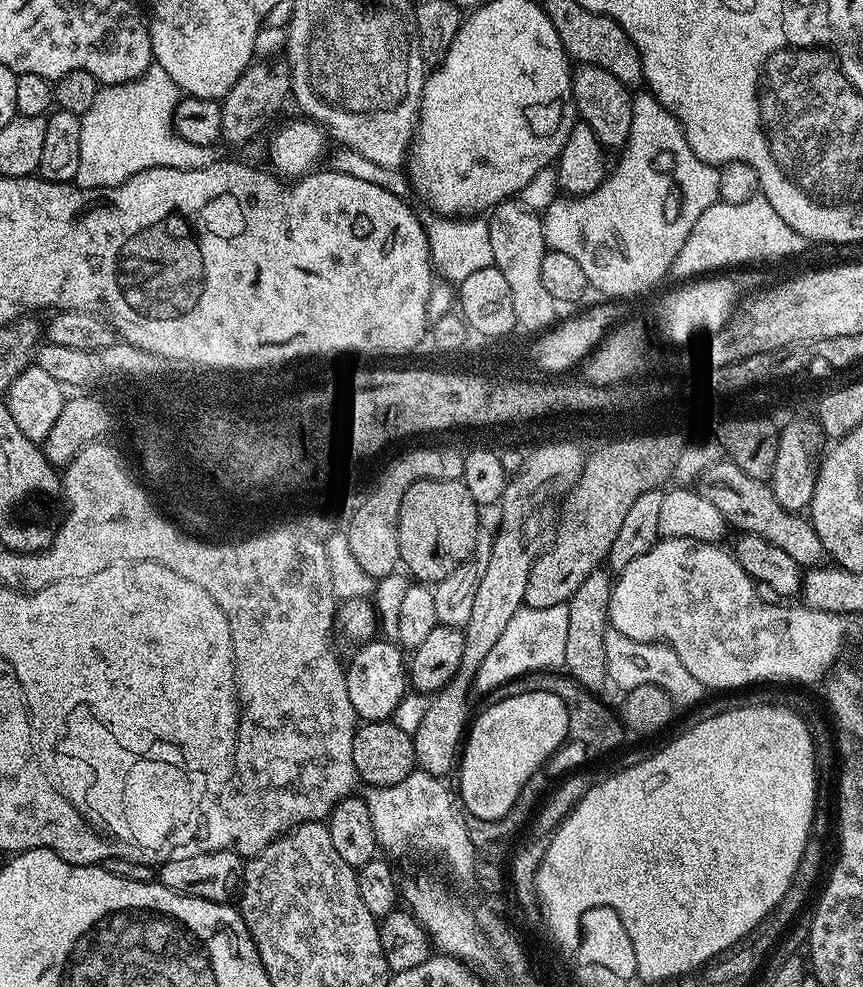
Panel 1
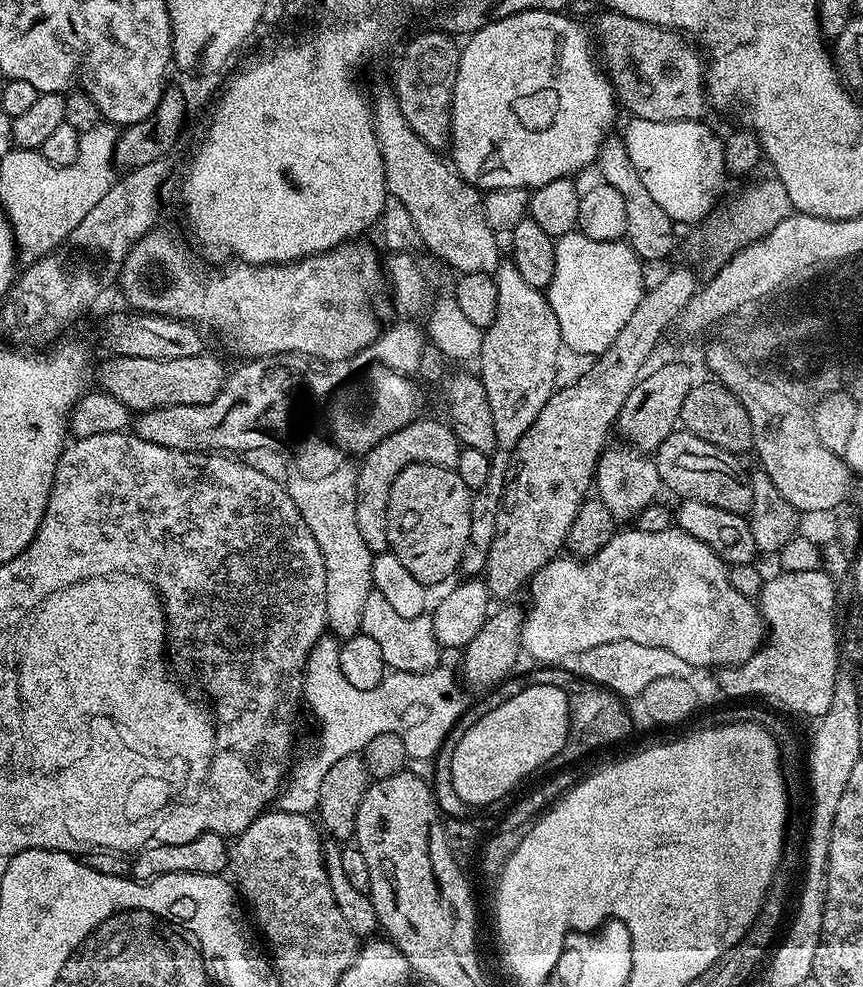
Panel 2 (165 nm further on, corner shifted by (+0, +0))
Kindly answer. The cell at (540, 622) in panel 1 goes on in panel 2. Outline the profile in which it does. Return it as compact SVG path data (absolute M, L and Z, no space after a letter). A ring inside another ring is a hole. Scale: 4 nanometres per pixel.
M322 638L322 639L320 639L320 641L318 641L316 643L316 645L314 646L314 650L312 650L310 652L310 658L308 659L308 665L307 665L307 667L304 668L304 675L305 676L304 676L304 698L303 698L303 703L306 705L307 711L308 711L308 708L309 708L310 711L312 711L312 716L313 716L314 719L316 719L317 726L320 727L320 737L318 737L317 740L316 740L316 753L314 753L313 756L309 758L309 760L297 759L295 761L294 767L291 769L290 775L287 777L286 787L283 789L283 791L281 791L281 793L278 797L278 808L279 808L279 811L281 811L281 812L302 812L302 813L305 813L305 814L315 813L317 811L317 809L319 809L319 806L320 806L320 787L322 786L322 778L326 778L326 770L330 770L330 766L334 766L334 762L338 762L338 758L346 758L347 756L354 756L354 755L363 753L364 747L367 746L367 744L369 744L370 742L374 742L374 738L378 734L394 734L398 738L402 738L402 742L404 743L404 745L406 746L406 750L408 751L408 760L409 761L412 761L412 762L414 762L414 760L428 760L428 761L431 761L438 754L438 750L442 746L442 742L446 738L446 734L450 730L450 726L454 726L454 722L458 722L458 718L461 716L461 714L464 713L464 709L466 707L466 699L464 700L464 692L463 692L462 689L460 689L461 681L458 679L458 676L457 676L458 681L456 681L455 674L452 673L450 669L444 668L445 666L437 666L437 667L432 668L431 670L429 670L429 672L394 672L394 671L389 671L387 673L387 675L385 675L385 677L384 677L384 683L379 684L378 686L374 686L374 690L358 690L357 688L355 688L354 685L351 684L351 682L348 681L348 679L346 679L346 674L342 674L342 666L340 665L340 645L341 645L341 641L339 639L336 639L336 638Z

